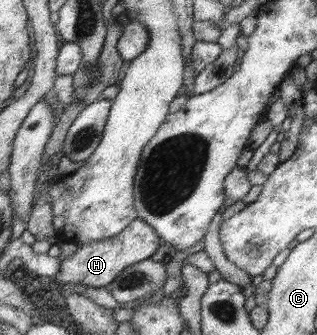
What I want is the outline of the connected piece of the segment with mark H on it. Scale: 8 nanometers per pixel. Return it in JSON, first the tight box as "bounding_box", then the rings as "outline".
{"bounding_box":[55,219,164,288],"outline":[[[135,219],[122,234],[105,240],[94,240],[93,242],[75,242],[79,249],[71,257],[63,261],[61,273],[55,277],[57,284],[81,284],[90,288],[102,288],[111,285],[119,274],[133,265],[141,263],[157,252],[159,246],[164,244],[162,237],[147,221]]]}

